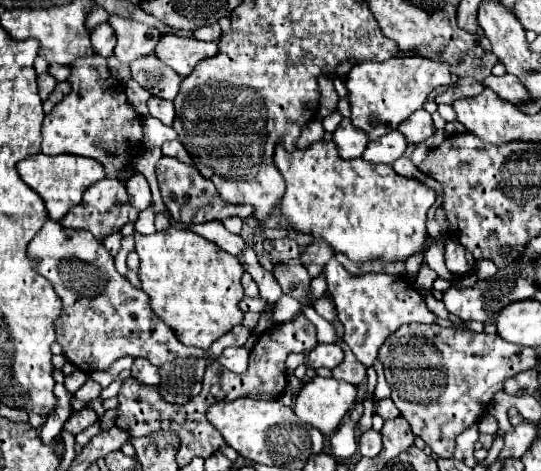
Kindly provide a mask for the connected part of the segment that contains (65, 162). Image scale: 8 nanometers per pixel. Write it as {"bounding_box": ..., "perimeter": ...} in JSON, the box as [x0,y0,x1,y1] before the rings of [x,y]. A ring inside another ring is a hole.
{"bounding_box":[17,152,105,220],"perimeter":[[[43,152],[21,160],[17,164],[17,172],[23,178],[23,182],[45,200],[51,220],[61,220],[73,206],[77,206],[81,202],[81,194],[91,184],[105,178],[105,168],[101,168],[101,164],[97,164],[97,160],[89,160],[83,156],[69,156],[69,154],[45,156]]]}

